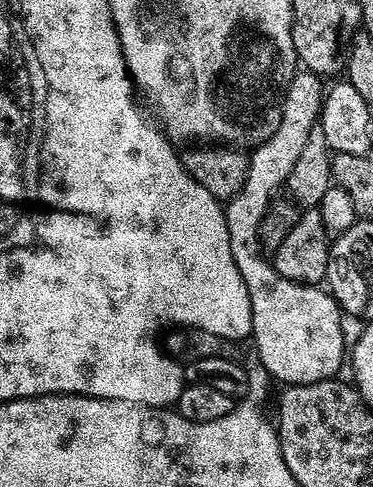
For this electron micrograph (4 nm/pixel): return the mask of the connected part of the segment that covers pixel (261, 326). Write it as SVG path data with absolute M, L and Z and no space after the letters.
M309 71L295 72L289 85L284 90L282 98L282 122L276 131L262 145L253 146L249 154L250 166L248 179L244 179L244 187L236 196L225 202L226 227L228 243L232 251L232 259L240 271L240 279L244 279L244 287L248 287L248 299L252 303L252 342L258 348L257 364L265 366L269 376L282 381L283 386L307 385L331 380L334 373L347 356L348 347L344 343L344 335L340 335L340 319L343 312L338 308L338 302L330 296L325 288L312 285L297 285L292 279L284 279L274 270L273 264L260 252L258 228L269 208L271 198L285 186L296 158L304 143L308 143L308 135L316 128L320 121L322 111L322 98L324 96L324 81L317 73Z

